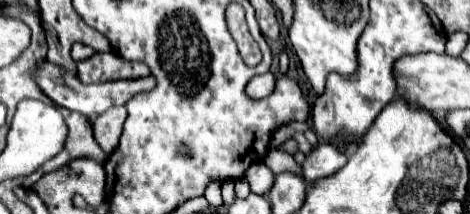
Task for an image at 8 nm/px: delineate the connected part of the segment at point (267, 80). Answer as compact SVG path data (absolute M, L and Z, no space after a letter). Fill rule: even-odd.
M264 73L264 75L256 75L256 77L252 77L248 81L246 95L252 99L261 99L266 95L270 95L272 89L274 89L274 75L272 73Z

